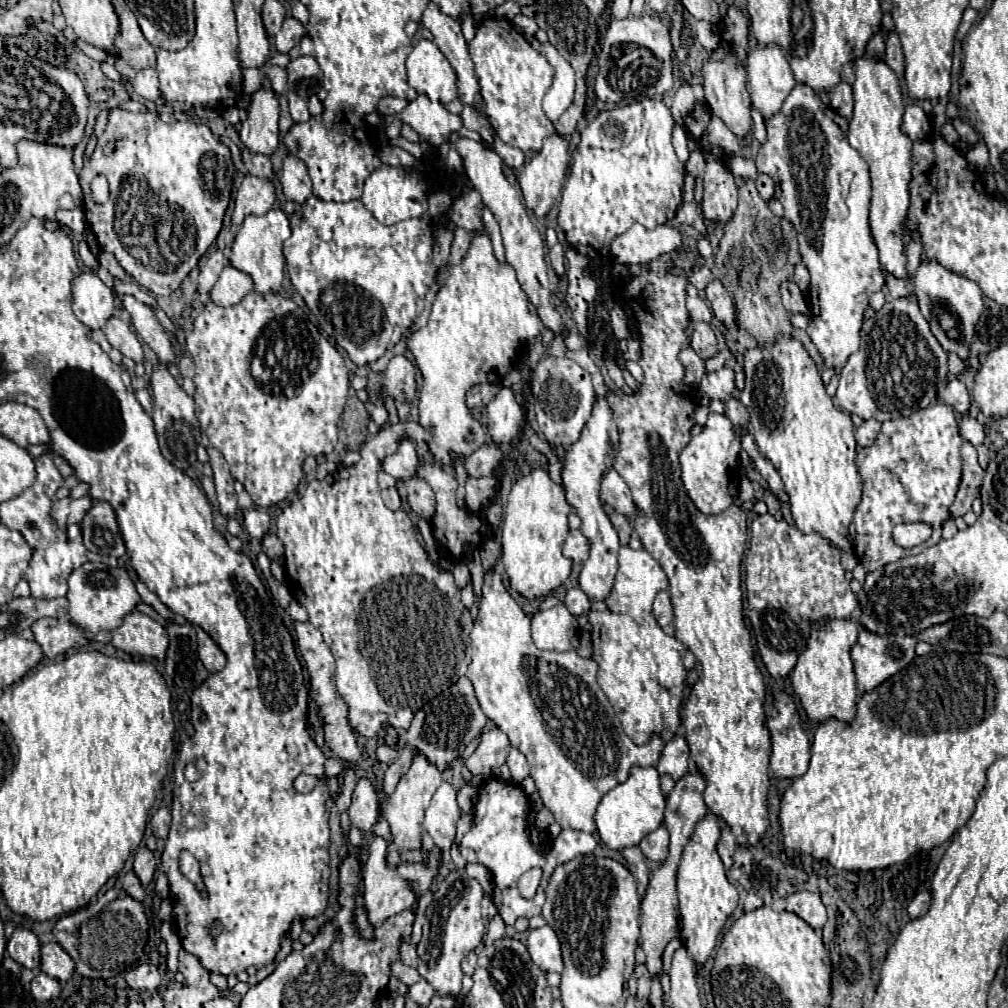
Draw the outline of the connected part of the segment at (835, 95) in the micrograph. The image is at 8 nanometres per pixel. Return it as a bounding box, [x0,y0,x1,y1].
[829,81,853,119]

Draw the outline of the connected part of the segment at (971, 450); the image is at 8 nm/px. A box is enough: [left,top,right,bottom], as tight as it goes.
[949,441,983,519]

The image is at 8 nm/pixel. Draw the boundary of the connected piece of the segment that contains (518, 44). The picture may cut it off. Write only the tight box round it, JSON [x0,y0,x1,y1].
[469,19,555,151]

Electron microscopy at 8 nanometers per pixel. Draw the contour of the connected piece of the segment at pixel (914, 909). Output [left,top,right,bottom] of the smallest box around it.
[909,891,931,919]

